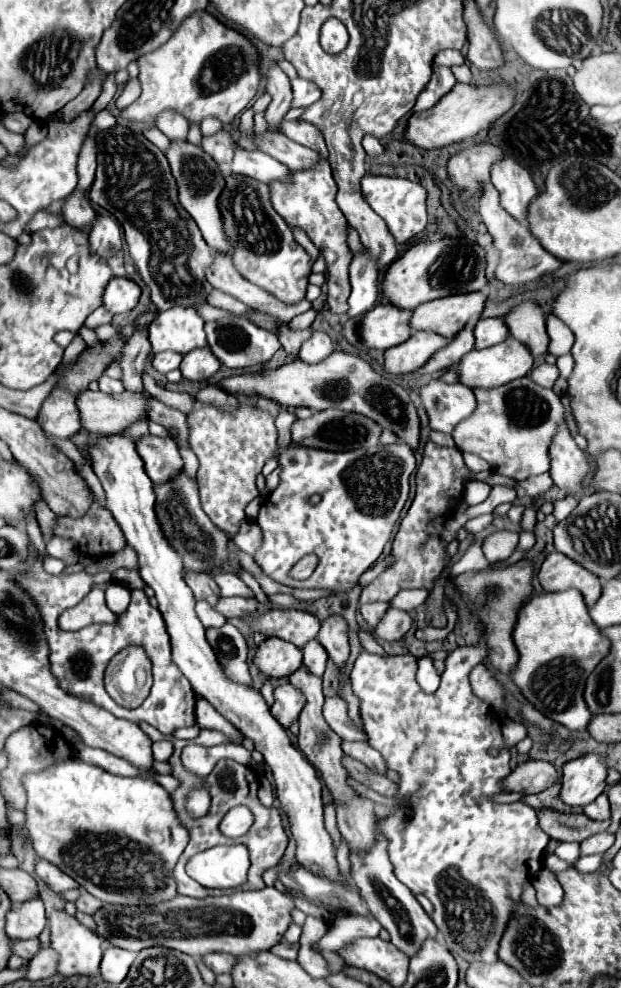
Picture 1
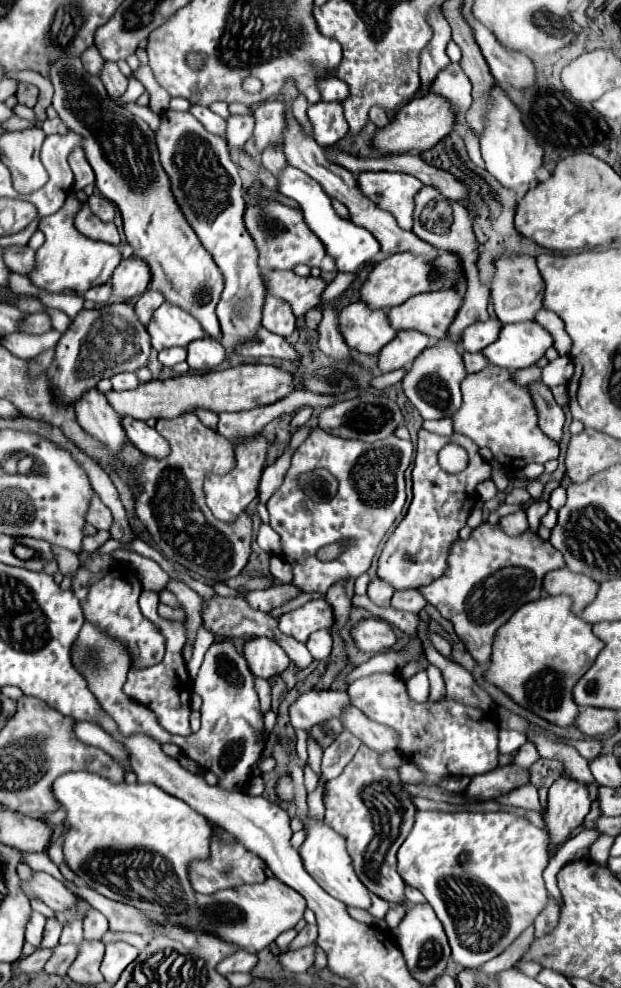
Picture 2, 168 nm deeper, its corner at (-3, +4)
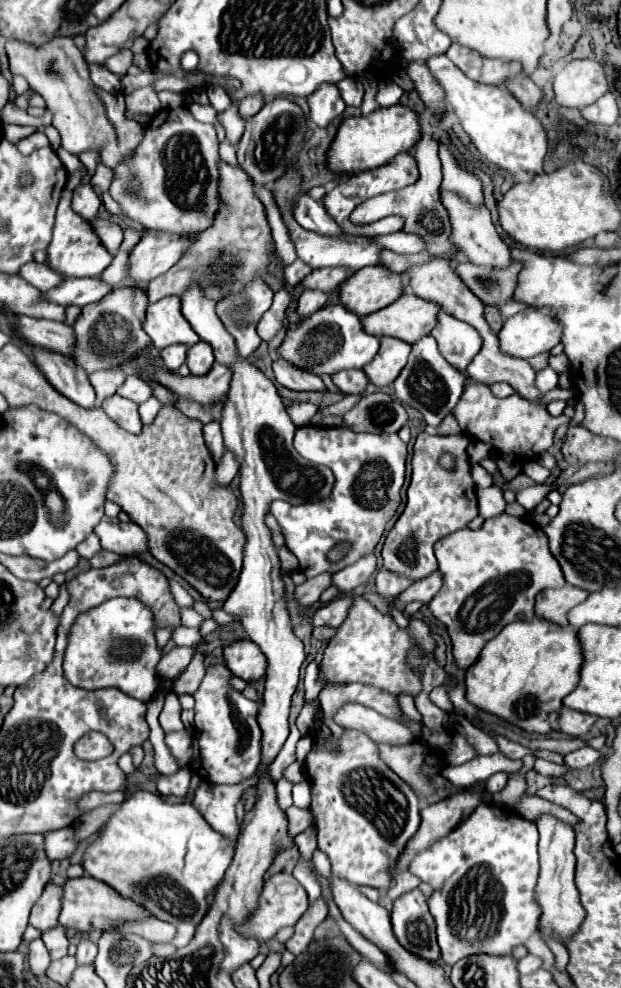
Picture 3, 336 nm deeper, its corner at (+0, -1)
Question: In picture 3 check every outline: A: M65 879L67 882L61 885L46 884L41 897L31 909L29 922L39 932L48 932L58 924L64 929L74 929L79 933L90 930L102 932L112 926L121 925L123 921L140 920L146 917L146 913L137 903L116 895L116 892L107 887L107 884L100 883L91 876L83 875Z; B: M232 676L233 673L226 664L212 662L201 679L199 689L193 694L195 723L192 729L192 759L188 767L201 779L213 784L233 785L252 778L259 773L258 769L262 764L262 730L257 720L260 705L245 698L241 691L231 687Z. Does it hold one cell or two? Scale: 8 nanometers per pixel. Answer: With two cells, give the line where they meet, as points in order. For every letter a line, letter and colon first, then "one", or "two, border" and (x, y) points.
A: two, border (60, 885), (60, 907), (57, 916), (59, 923)
B: one

